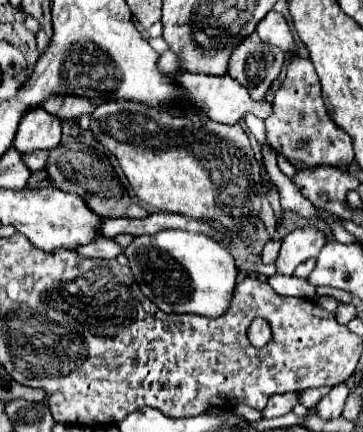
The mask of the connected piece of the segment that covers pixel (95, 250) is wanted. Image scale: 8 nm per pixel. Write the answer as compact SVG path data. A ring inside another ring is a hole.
M98 237L88 245L76 247L76 253L80 253L82 257L100 257L100 259L114 259L122 251L124 249L120 245L116 245L112 239L106 237Z

